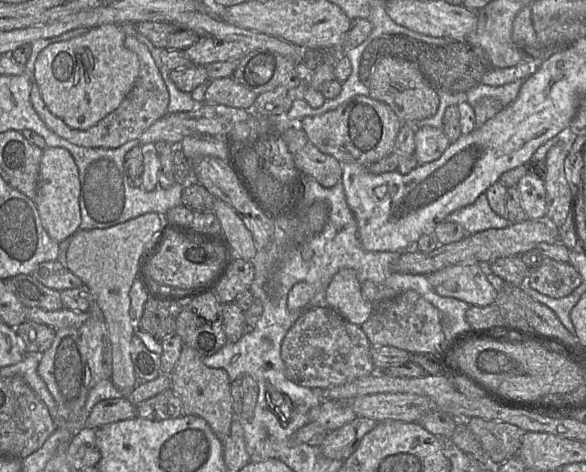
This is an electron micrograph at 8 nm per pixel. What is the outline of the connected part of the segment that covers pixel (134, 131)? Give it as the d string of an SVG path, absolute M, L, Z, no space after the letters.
M126 36L125 46L135 52L139 59L139 75L119 107L101 119L97 124L87 130L70 128L60 118L53 115L44 103L36 81L32 82L30 92L31 104L45 125L68 142L86 148L115 149L128 141L138 141L141 135L156 121L168 113L169 93L162 75L147 46L133 36Z

